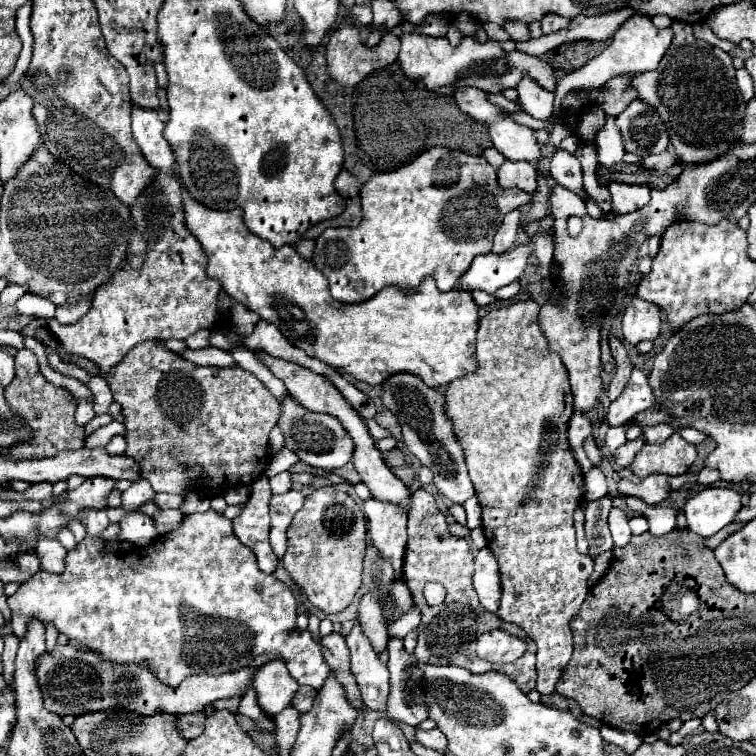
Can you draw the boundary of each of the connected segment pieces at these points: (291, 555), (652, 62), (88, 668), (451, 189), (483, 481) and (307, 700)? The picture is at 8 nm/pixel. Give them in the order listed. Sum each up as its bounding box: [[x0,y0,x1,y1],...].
[[283,486,367,614],[551,14,673,120],[37,646,255,716],[313,146,533,304],[445,300,593,694],[291,686,317,712]]

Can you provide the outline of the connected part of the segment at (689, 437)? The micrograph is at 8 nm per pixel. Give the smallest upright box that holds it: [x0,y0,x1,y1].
[677,428,709,444]

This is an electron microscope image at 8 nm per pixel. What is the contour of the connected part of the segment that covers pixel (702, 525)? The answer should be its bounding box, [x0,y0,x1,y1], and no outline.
[683,488,741,536]

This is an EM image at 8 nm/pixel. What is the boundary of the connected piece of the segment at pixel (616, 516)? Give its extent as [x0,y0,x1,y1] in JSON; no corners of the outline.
[609,508,631,548]

